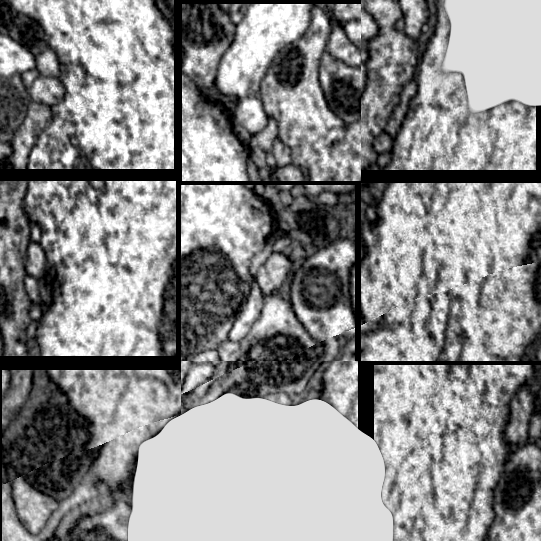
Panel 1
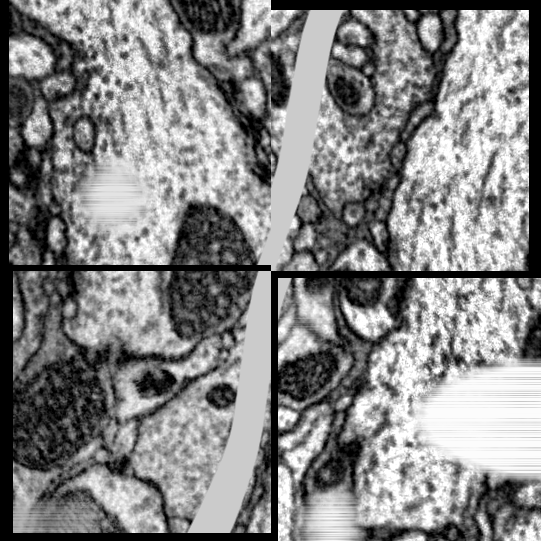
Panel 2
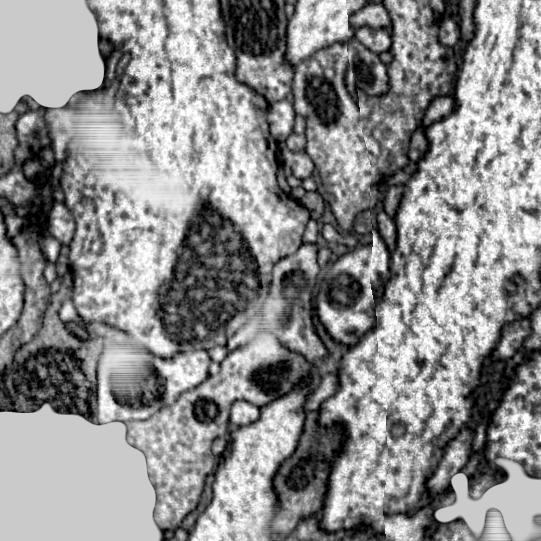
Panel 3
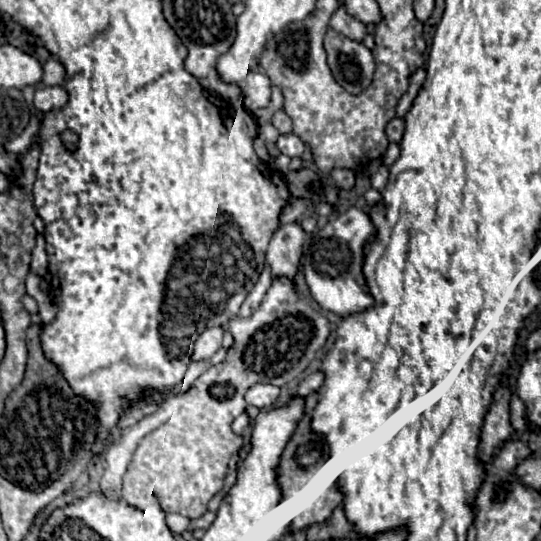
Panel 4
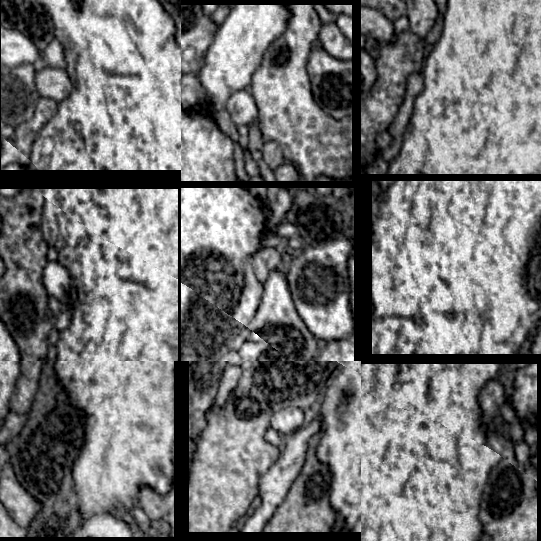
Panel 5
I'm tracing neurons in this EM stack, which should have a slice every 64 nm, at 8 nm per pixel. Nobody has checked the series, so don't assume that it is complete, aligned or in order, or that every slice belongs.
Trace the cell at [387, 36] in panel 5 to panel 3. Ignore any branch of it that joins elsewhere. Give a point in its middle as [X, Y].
[374, 16]

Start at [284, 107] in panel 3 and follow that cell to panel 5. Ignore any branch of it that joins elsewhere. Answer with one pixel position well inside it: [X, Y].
[242, 109]

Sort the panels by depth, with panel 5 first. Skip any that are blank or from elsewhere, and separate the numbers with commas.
5, 1, 4, 2, 3

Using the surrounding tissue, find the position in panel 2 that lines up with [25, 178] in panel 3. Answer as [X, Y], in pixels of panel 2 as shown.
[17, 190]

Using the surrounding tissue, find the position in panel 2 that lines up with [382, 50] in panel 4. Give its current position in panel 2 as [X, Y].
[387, 81]

